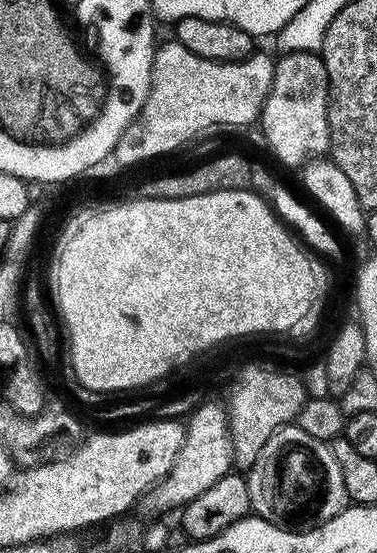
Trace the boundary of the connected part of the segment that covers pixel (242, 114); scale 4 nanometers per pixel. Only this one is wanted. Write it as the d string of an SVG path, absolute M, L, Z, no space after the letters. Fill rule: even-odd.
M169 40L156 47L153 52L153 67L151 68L151 84L149 95L143 108L123 132L113 149L112 157L116 165L133 166L136 162L145 162L148 158L157 158L160 154L169 154L177 150L188 138L209 130L212 126L249 126L261 117L267 96L271 92L271 84L277 67L274 55L254 52L242 62L212 62L195 56L195 52L187 52L183 44Z

